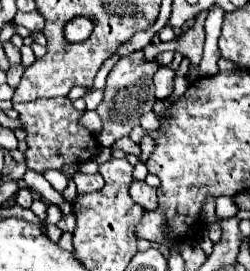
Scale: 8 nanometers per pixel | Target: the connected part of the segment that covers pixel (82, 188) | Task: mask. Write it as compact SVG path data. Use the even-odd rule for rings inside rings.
M76 171L72 175L72 181L76 183L76 189L78 195L86 195L86 193L92 193L92 191L98 191L104 187L104 179L100 173L96 175L86 175L86 173L80 173Z

